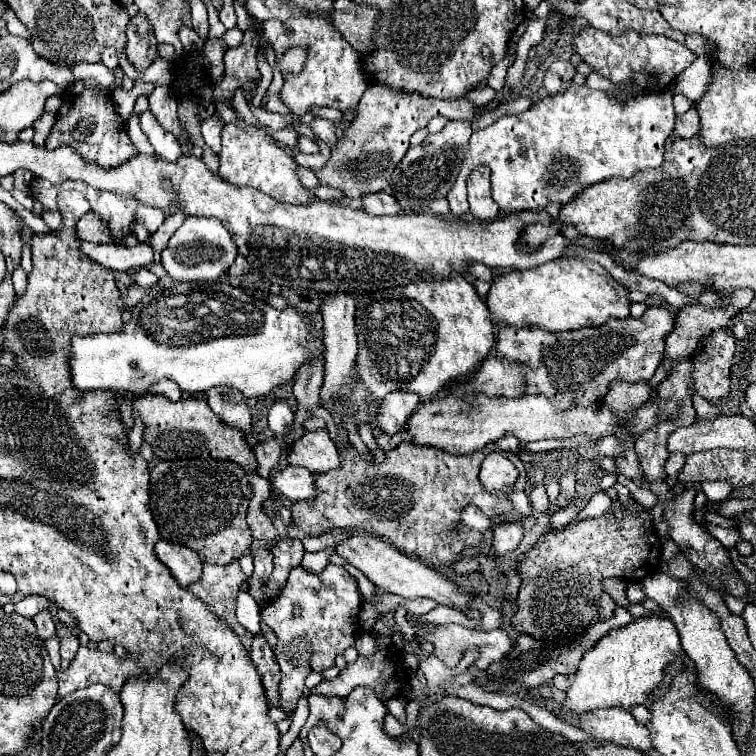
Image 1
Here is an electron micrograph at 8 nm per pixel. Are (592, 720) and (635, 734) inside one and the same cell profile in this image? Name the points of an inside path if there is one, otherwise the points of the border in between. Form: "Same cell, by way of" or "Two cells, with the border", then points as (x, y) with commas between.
Same cell, by way of (613, 725)

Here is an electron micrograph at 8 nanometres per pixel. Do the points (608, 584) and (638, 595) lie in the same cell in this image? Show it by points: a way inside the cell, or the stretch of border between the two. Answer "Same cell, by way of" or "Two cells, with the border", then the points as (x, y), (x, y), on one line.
Two cells, with the border (628, 583), (626, 596), (627, 601), (629, 601), (630, 604)

